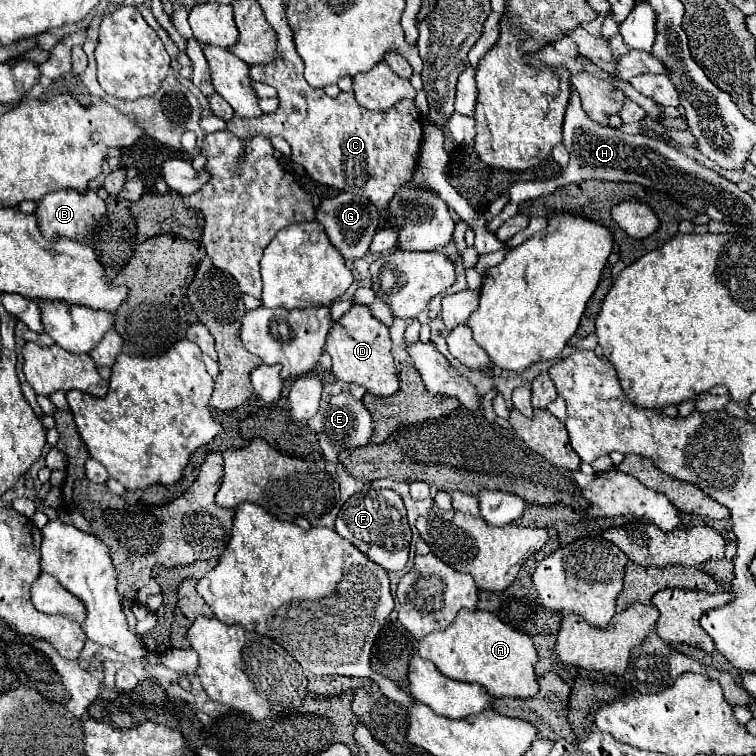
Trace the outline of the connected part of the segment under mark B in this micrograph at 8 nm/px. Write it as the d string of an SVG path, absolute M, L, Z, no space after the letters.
M63 189L63 191L55 191L45 195L39 203L37 203L37 219L41 225L43 235L47 235L47 239L59 239L59 237L67 237L79 243L89 243L91 235L89 229L95 227L95 219L101 219L101 215L105 213L105 201L97 195L95 189L89 189L85 195L79 195L73 189Z

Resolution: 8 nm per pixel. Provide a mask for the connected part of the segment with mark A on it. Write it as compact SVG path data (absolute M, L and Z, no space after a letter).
M481 609L459 611L455 621L443 629L427 635L416 643L422 658L433 661L445 677L479 683L497 697L533 697L539 691L533 667L537 663L537 649L529 635L509 627L497 615Z

